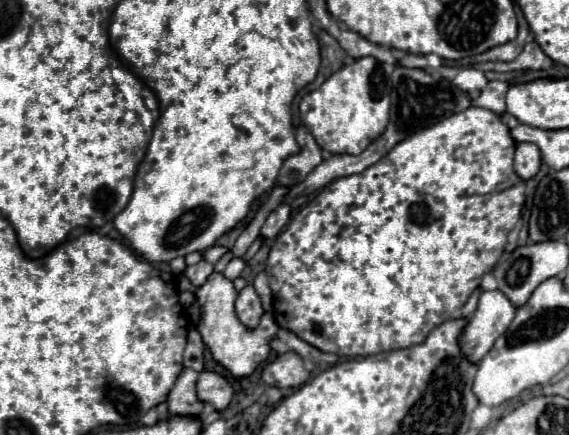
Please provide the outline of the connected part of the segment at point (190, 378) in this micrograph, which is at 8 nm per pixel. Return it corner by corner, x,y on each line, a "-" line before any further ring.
186,368
178,376
172,392
168,394
168,414
170,416
198,418
202,414
204,402
200,402
196,396
196,380
198,380
198,374
196,370
190,370
190,368

